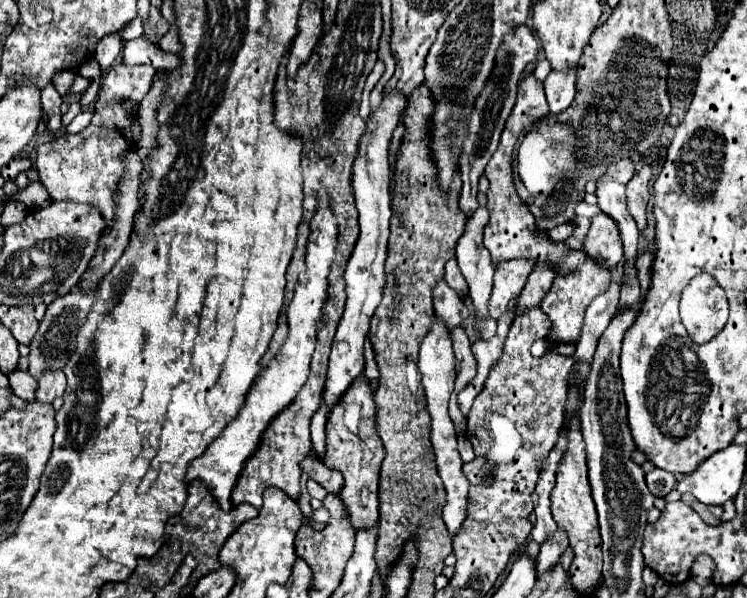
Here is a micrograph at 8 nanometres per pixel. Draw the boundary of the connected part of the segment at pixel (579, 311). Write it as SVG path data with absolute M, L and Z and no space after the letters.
M586 259L586 263L580 265L572 275L564 275L564 277L554 279L552 289L548 291L548 295L540 303L542 311L548 315L548 319L552 323L552 331L546 337L548 353L552 353L562 343L576 343L576 339L580 339L580 327L582 327L582 317L584 317L586 307L590 305L590 301L594 297L608 291L608 287L610 287L610 271L596 267L592 263L592 259Z

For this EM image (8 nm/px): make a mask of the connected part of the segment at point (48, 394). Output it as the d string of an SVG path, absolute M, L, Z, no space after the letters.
M46 371L38 381L36 401L52 403L56 397L62 397L66 389L66 377L62 371Z

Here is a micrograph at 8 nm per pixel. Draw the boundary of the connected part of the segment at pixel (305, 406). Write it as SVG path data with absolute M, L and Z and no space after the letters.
M310 373L306 385L302 387L300 395L296 397L294 403L284 407L276 419L266 427L260 447L252 453L250 459L246 459L244 469L240 473L240 479L236 481L236 487L232 491L232 503L252 503L256 509L260 509L262 503L262 493L266 487L274 485L284 489L292 499L298 499L300 495L300 461L306 457L310 451L310 419L314 411L320 407L322 401L322 391L324 391L324 373Z

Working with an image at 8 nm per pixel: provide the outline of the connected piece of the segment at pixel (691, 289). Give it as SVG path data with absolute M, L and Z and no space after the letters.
M696 275L682 291L680 319L694 343L710 341L724 327L728 321L728 303L712 275Z

